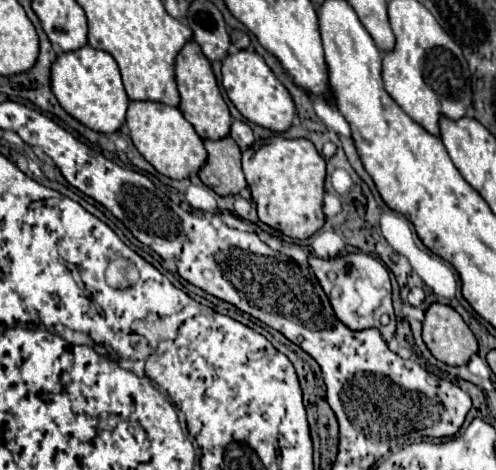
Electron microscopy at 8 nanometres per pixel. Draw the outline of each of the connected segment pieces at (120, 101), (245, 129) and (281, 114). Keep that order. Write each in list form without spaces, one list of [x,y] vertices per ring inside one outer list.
[[[82,46],[72,52],[62,52],[52,62],[50,80],[52,80],[52,92],[58,98],[60,106],[78,122],[82,122],[86,128],[110,134],[124,124],[124,114],[130,98],[124,92],[118,64],[108,52],[96,50],[92,46]]]
[[[232,122],[230,126],[230,138],[244,150],[254,144],[254,134],[246,122]]]
[[[240,50],[234,54],[228,54],[222,60],[222,86],[232,100],[232,104],[238,108],[238,112],[268,130],[284,132],[292,126],[292,120],[296,116],[296,108],[292,102],[292,96],[282,86],[282,82],[272,74],[272,70],[266,66],[264,58],[250,50]]]

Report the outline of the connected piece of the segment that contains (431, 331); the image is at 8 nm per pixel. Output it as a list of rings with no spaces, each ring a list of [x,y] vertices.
[[[440,302],[428,306],[422,336],[432,356],[450,366],[466,364],[478,350],[478,342],[462,316],[452,306]]]

